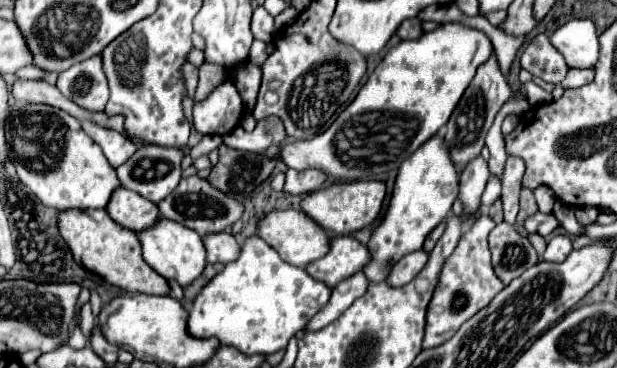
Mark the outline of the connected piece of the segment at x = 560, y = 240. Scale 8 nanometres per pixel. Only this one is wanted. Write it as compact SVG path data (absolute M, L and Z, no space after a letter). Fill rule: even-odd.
M556 234L546 244L546 252L542 254L542 258L548 260L548 262L562 262L562 260L568 258L570 252L572 252L572 240L570 240L570 236Z

